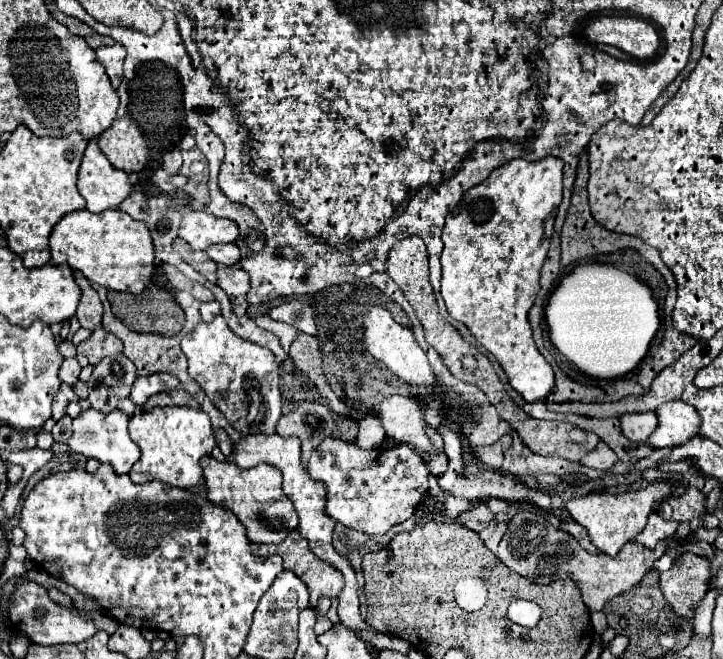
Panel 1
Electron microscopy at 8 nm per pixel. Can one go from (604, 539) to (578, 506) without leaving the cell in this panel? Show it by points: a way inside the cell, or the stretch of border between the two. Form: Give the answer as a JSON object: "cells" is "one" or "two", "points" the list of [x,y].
{"cells":"one","points":[[593,521]]}

